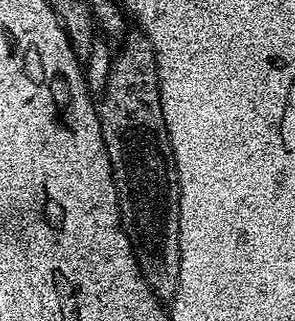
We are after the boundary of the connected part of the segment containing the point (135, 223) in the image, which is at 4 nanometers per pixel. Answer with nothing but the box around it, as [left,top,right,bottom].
[98,35,182,299]

